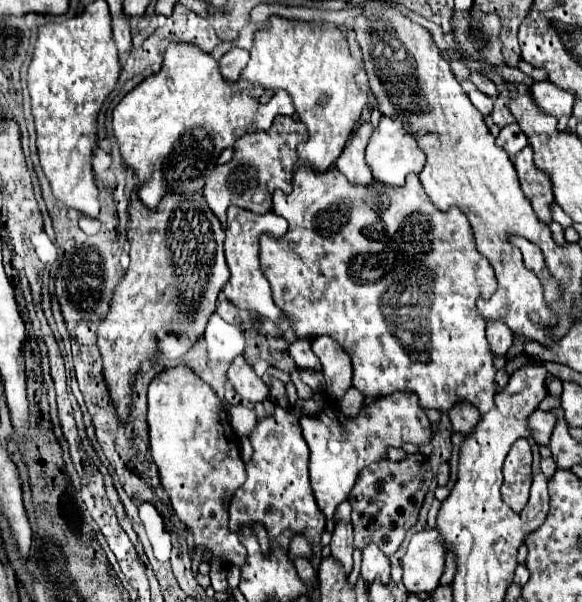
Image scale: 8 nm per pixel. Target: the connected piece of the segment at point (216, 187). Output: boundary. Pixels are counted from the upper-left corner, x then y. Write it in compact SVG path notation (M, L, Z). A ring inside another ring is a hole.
M278 116L270 130L252 132L238 138L234 144L234 158L224 164L216 166L210 172L210 178L204 186L204 198L210 210L220 220L222 228L226 226L226 210L230 204L246 208L254 214L266 214L272 210L272 194L274 190L282 190L288 194L292 190L292 174L296 164L296 146L306 140L306 126L302 122L292 120L290 116ZM262 192L262 202L256 198Z

